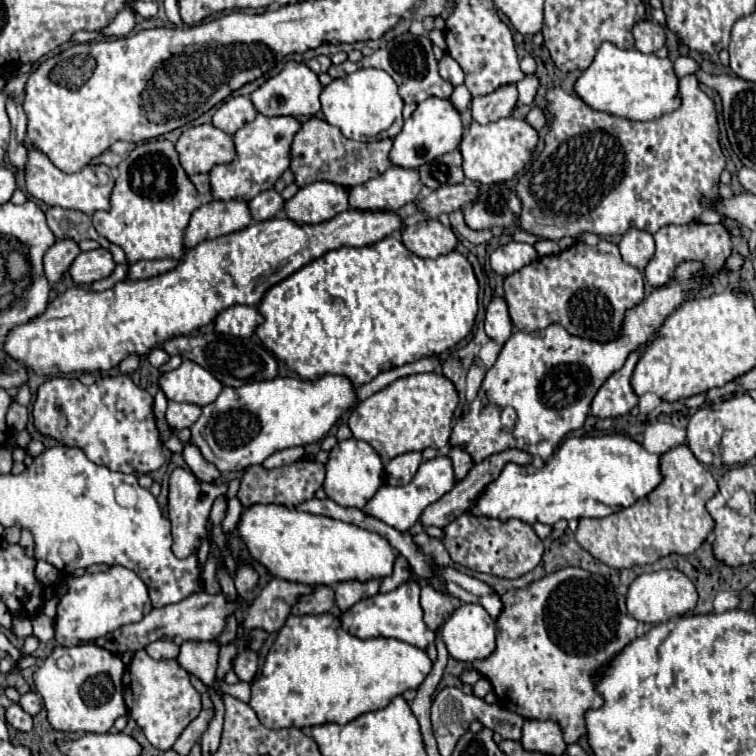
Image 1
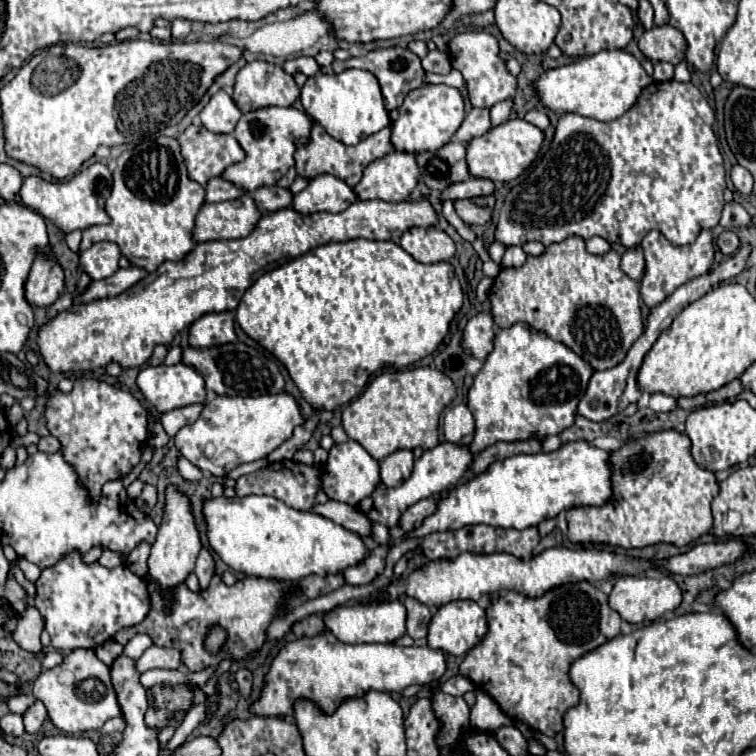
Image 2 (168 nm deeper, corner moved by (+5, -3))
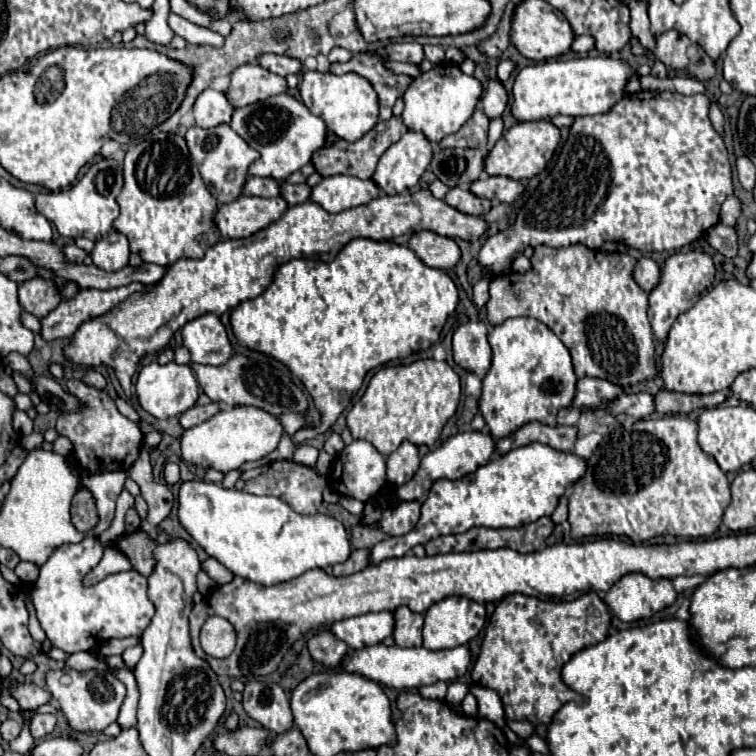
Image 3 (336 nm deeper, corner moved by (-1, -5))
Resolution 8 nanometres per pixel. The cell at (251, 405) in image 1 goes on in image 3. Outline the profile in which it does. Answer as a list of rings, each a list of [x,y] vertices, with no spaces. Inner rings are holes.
[[[234,406],[230,410],[222,410],[208,422],[188,428],[182,434],[182,458],[206,470],[216,468],[226,474],[230,470],[238,470],[246,462],[260,460],[262,456],[276,450],[282,434],[284,430],[272,414],[256,406]]]

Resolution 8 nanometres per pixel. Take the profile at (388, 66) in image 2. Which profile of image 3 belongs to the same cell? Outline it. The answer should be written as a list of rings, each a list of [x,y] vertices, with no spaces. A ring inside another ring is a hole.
[[[358,54],[346,64],[332,64],[330,72],[332,74],[356,72],[358,76],[366,78],[378,94],[378,102],[380,102],[378,118],[380,120],[392,118],[392,106],[396,98],[400,98],[404,90],[408,88],[408,82],[412,82],[412,78],[406,74],[396,76],[390,70],[386,70],[382,64],[382,56],[370,56],[370,54]]]

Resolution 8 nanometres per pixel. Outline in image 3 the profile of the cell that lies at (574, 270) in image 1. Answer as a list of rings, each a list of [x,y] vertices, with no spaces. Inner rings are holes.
[[[574,244],[568,248],[536,246],[530,260],[532,260],[530,272],[526,274],[510,272],[494,276],[490,280],[490,300],[486,304],[490,324],[496,326],[508,318],[518,316],[528,316],[544,322],[568,348],[578,378],[594,376],[618,384],[622,388],[630,388],[656,376],[654,334],[650,330],[650,322],[646,316],[648,294],[640,290],[640,286],[632,278],[636,258],[624,252],[602,252],[590,250],[582,244]]]

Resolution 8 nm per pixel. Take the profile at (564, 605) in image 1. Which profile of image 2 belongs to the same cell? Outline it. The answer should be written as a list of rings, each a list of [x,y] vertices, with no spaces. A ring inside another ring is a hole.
[[[568,582],[548,590],[538,598],[508,590],[486,608],[486,616],[490,630],[482,644],[478,644],[466,654],[464,662],[460,664],[460,674],[470,678],[478,690],[484,690],[508,718],[516,722],[526,722],[534,730],[550,738],[564,732],[566,710],[580,702],[580,690],[572,684],[568,676],[570,666],[578,658],[622,634],[622,618],[608,606],[608,596],[590,582]]]

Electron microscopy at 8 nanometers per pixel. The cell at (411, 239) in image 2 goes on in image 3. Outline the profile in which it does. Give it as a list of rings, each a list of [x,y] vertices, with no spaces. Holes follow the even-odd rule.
[[[416,232],[408,244],[416,256],[430,268],[450,270],[460,260],[460,248],[452,238],[444,238],[436,232]]]

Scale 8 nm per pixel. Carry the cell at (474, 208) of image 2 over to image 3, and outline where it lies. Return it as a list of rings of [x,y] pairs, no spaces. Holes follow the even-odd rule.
[[[458,186],[450,188],[444,200],[446,200],[448,206],[452,206],[452,208],[464,212],[464,214],[474,214],[474,216],[484,216],[484,214],[488,214],[488,210],[490,210],[490,206],[492,206],[490,200],[480,198],[480,196],[472,194],[470,190],[458,188]]]

